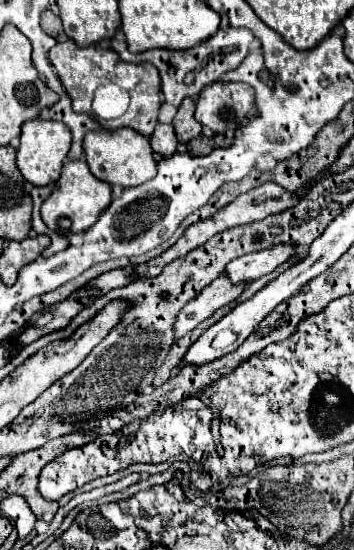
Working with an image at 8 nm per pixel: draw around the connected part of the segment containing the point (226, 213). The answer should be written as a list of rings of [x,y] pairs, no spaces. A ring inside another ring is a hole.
[[[265,183],[265,185],[261,185],[261,187],[251,189],[251,191],[245,193],[245,195],[239,195],[239,197],[237,197],[235,201],[231,201],[227,207],[219,209],[213,217],[189,225],[187,231],[181,235],[181,239],[179,239],[173,247],[169,247],[169,251],[165,251],[165,255],[185,255],[187,251],[199,247],[201,243],[209,241],[213,235],[217,235],[217,233],[221,233],[221,231],[225,231],[225,229],[229,229],[229,227],[237,227],[237,225],[243,225],[243,223],[251,223],[251,221],[265,219],[267,215],[279,213],[279,211],[291,207],[291,205],[295,205],[295,203],[297,203],[297,197],[293,197],[287,189],[283,189],[283,187],[277,185],[277,183]]]

